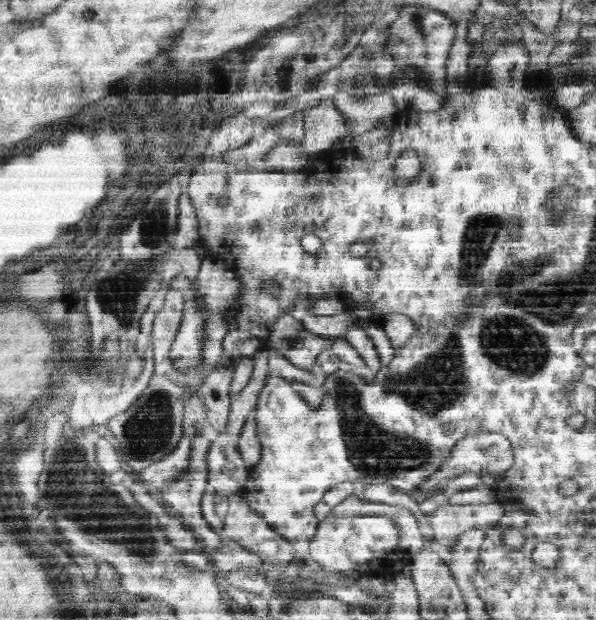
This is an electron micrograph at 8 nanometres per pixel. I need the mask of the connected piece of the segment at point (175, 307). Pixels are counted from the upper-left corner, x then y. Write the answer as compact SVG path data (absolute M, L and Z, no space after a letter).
M169 288L166 291L164 307L158 311L156 321L154 321L154 355L168 355L170 353L170 345L174 343L183 318L183 307L184 299L182 298L182 291Z

